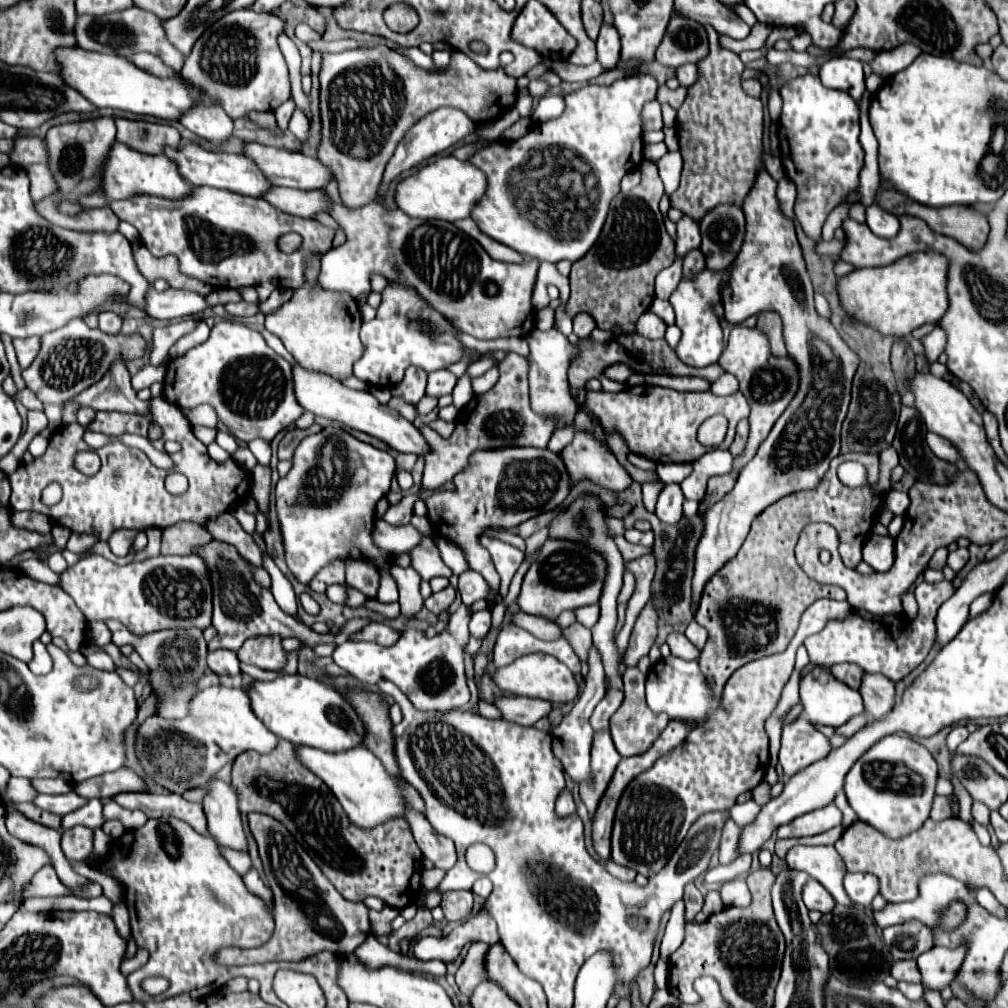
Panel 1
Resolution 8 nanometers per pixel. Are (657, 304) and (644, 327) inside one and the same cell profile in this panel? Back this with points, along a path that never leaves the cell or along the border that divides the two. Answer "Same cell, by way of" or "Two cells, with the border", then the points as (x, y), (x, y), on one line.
Two cells, with the border (649, 309), (650, 311), (652, 311), (652, 313), (658, 315), (658, 317), (660, 317), (669, 327)

